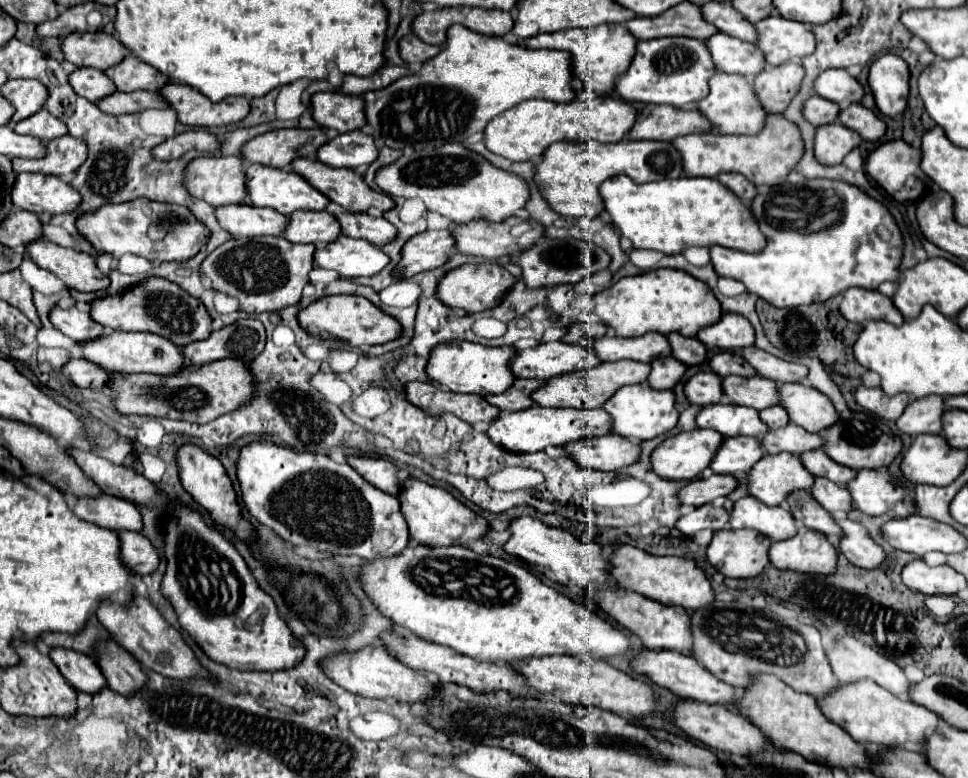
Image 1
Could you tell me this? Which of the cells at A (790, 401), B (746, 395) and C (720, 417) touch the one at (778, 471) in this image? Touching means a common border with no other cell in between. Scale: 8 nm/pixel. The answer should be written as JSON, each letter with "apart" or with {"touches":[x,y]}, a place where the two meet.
{"A":"apart","B":"apart","C":"apart"}

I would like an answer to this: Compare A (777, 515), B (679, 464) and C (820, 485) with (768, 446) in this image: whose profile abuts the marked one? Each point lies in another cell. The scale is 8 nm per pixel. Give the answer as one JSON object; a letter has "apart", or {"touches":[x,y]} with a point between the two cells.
{"A":"apart","B":"apart","C":"apart"}

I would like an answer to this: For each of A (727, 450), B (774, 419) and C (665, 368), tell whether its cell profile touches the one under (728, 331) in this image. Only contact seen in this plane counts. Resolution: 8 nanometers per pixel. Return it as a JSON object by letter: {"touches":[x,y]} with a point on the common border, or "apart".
{"A":"apart","B":"apart","C":"apart"}

